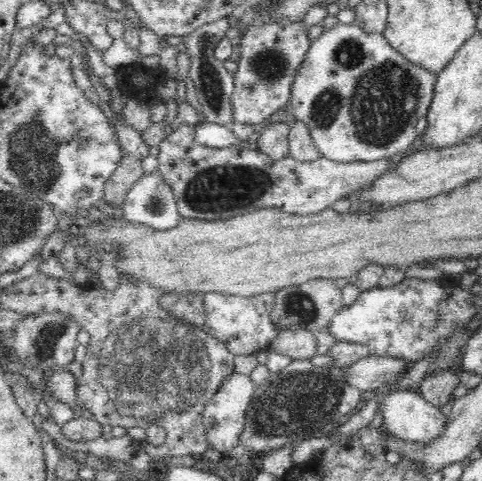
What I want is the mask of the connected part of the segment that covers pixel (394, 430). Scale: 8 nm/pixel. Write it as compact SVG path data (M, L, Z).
M394 390L386 396L382 408L380 408L384 417L383 428L398 438L406 441L419 442L421 446L424 444L432 444L434 440L438 440L446 428L446 414L441 412L438 407L427 402L422 395L414 390Z

